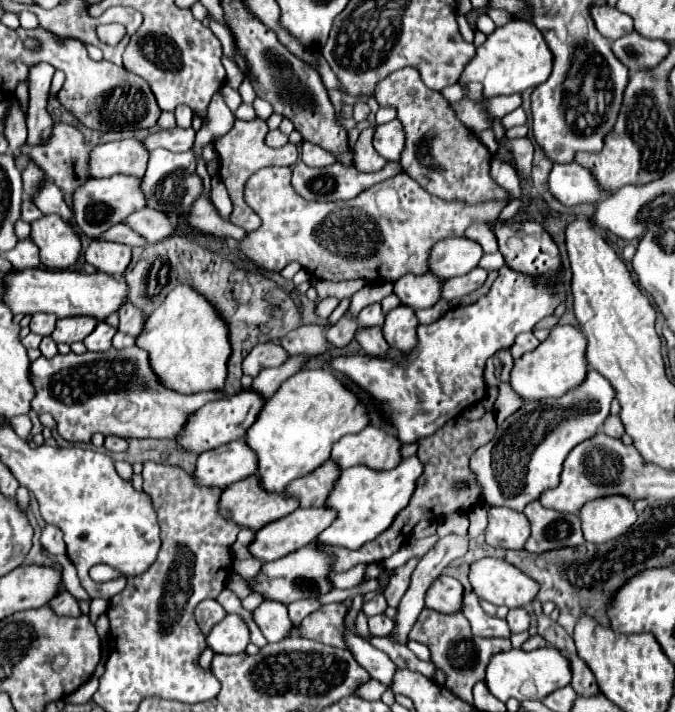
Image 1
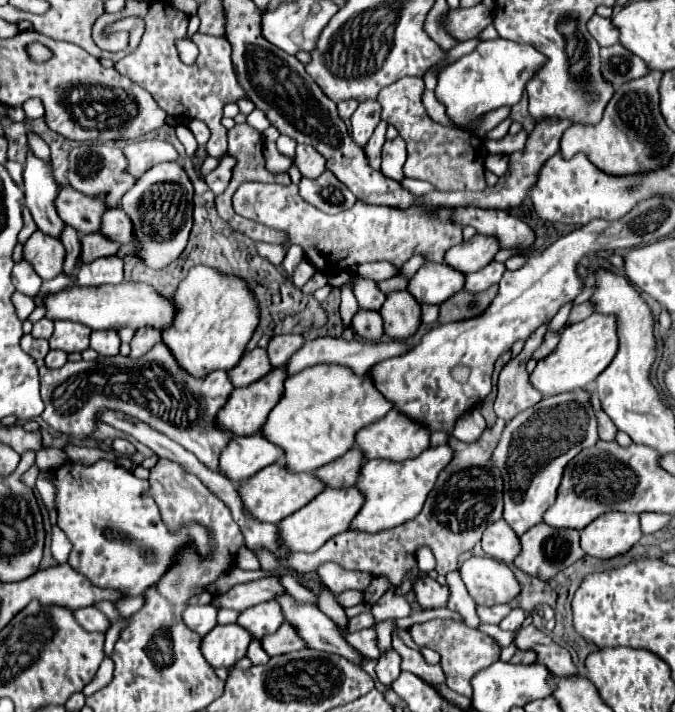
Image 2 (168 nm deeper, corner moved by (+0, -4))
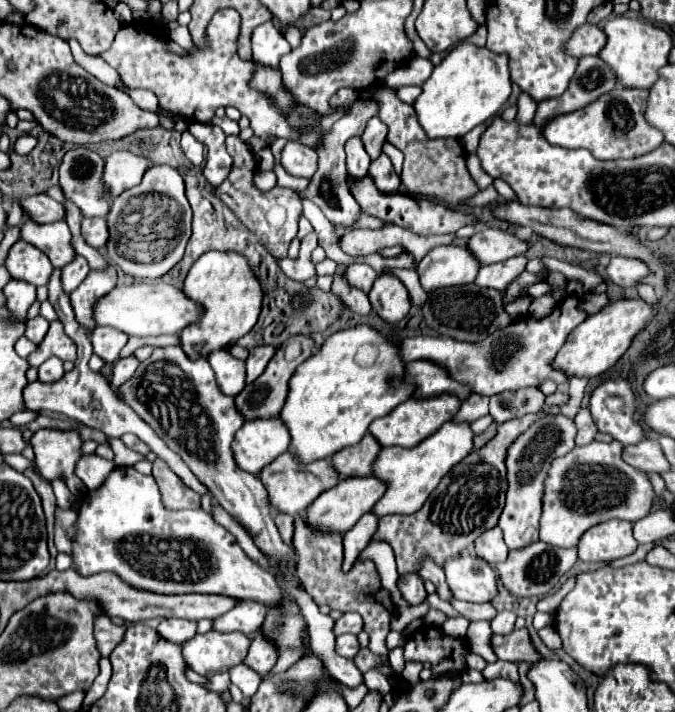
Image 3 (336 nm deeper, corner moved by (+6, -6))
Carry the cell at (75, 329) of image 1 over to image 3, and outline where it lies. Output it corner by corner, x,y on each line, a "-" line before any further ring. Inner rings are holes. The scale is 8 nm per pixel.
60,321
50,323
50,329
48,329
44,341
36,347
34,353
30,353
28,363
30,363
30,367
40,367
50,357
58,357
62,361
76,361
76,345
64,333
64,327

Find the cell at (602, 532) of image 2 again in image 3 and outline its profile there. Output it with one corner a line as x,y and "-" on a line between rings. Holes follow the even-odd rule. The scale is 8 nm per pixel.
612,519
600,523
582,535
578,543
578,557
586,563
602,563
628,557
636,551
638,543
632,537
632,523

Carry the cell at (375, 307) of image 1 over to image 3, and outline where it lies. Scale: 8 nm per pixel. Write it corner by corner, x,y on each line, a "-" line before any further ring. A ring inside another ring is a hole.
354,263
346,269
346,279
350,281
350,285
360,287
362,291
368,293
372,289
374,279
376,279
376,271
364,263

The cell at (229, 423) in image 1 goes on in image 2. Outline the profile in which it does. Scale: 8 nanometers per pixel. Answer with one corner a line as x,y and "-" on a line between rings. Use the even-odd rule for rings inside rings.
276,367
260,381
256,381
248,387
242,387
242,389
234,389
234,393
228,397
226,405
218,411
218,425
222,425
222,429
230,429
230,433
234,433
234,437
250,437
250,435
258,433
260,427
266,423
270,409
274,409
274,405
282,397
284,379
286,379
284,369

